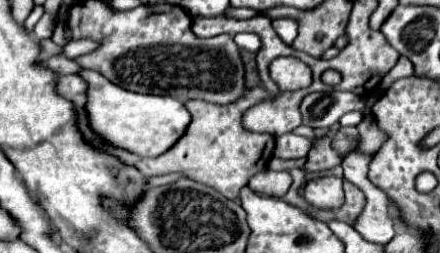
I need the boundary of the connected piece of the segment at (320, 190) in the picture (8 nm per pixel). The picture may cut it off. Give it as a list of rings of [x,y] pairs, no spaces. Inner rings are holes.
[[[323,176],[309,180],[305,186],[305,198],[312,206],[339,208],[343,204],[343,178]]]

